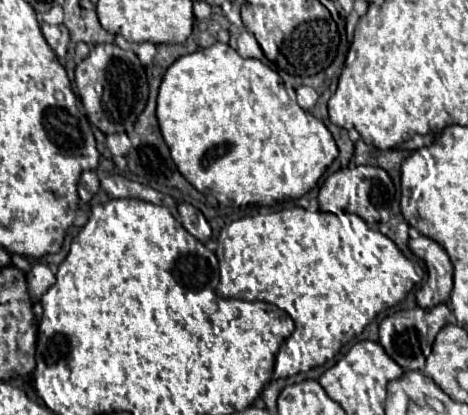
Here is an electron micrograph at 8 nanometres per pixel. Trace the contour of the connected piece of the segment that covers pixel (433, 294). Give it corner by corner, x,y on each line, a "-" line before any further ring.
420,236
410,240
410,250
424,261
427,281
416,294
417,305
426,310
446,304
452,292
452,262
444,248
432,238

